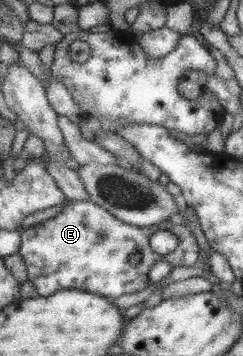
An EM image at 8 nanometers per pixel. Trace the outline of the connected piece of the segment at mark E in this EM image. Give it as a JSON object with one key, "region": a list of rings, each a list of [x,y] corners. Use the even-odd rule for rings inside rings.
{"region":[[[65,199],[63,209],[54,217],[22,228],[18,254],[25,262],[28,281],[39,296],[45,297],[64,289],[78,289],[113,299],[146,287],[147,272],[156,261],[165,260],[174,267],[193,266],[199,250],[189,228],[181,224],[174,225],[169,220],[163,220],[156,225],[139,228],[119,221],[92,201]],[[155,230],[170,231],[176,235],[179,247],[165,255],[151,251],[148,239]],[[130,253],[141,253],[141,259],[135,266],[127,262]]]}

